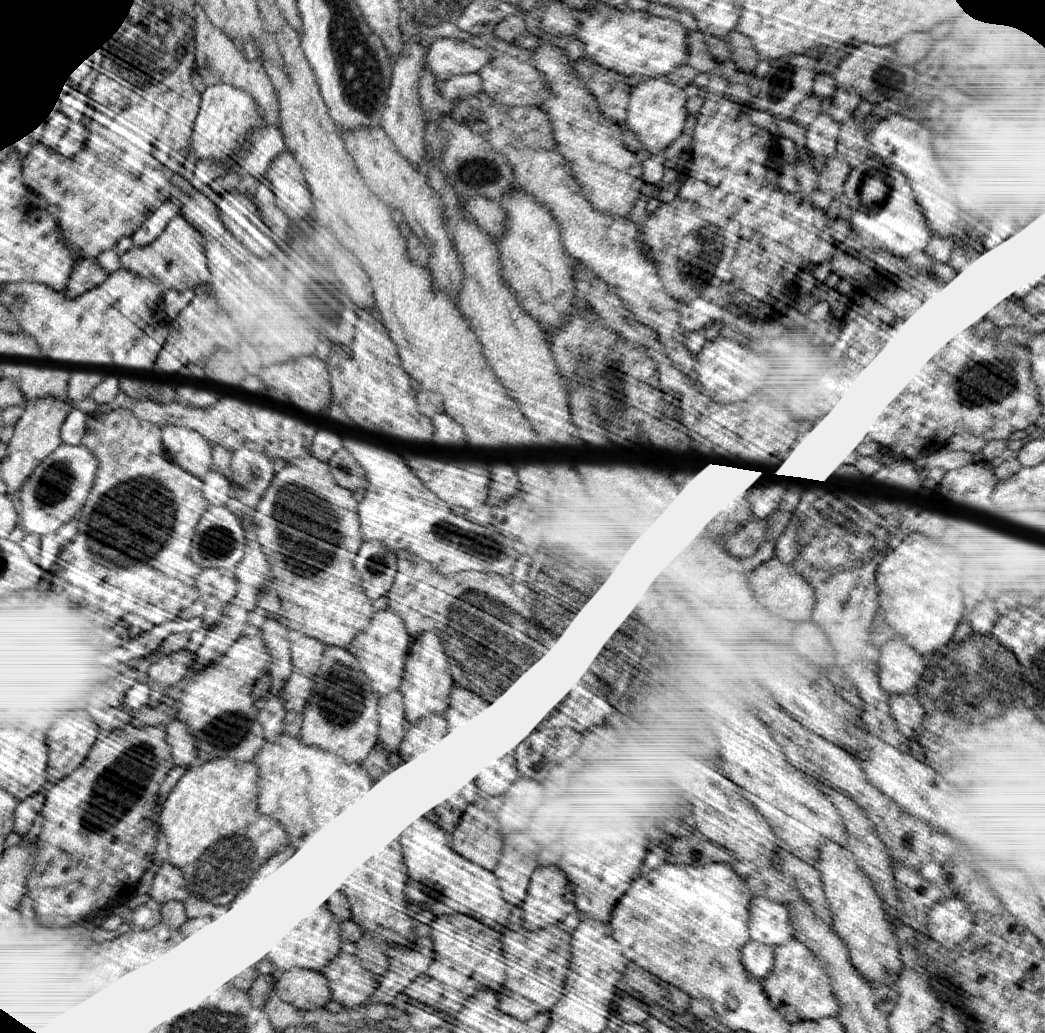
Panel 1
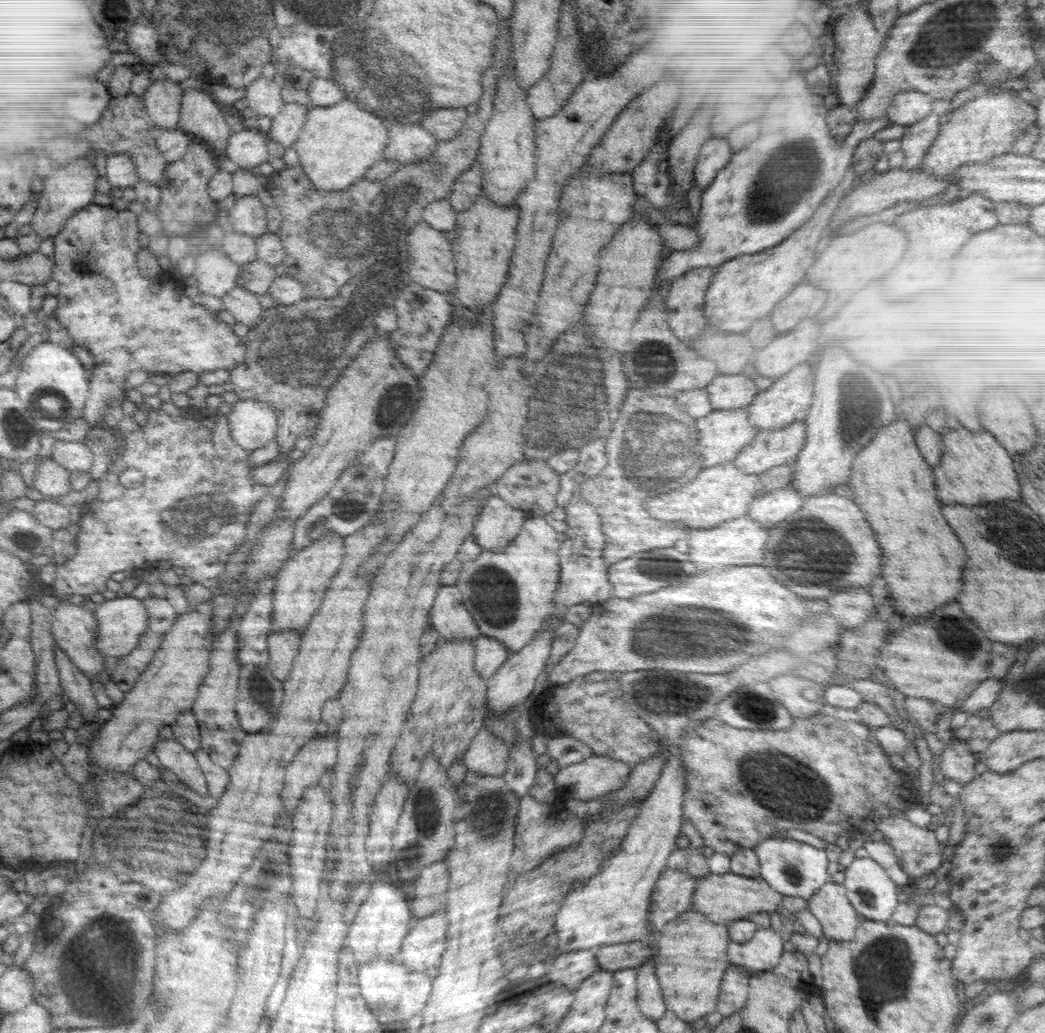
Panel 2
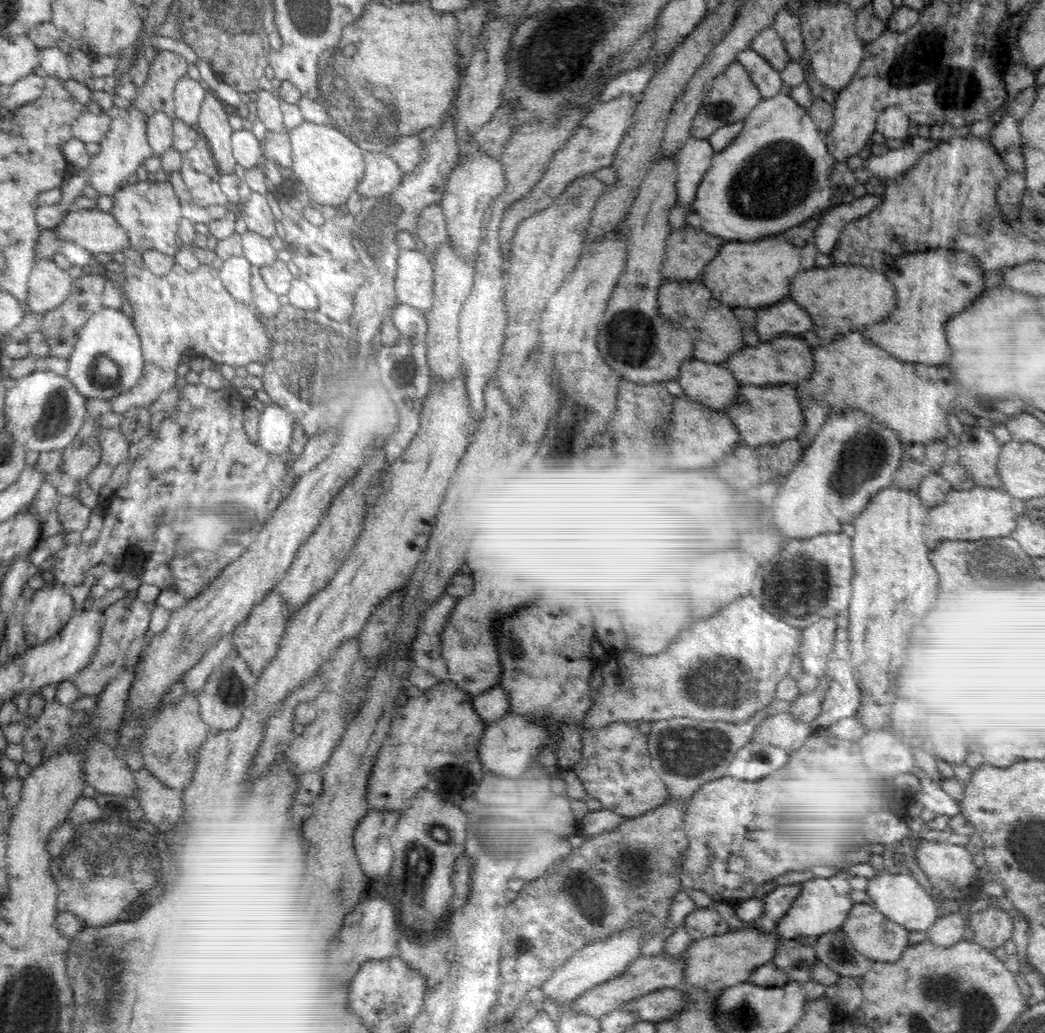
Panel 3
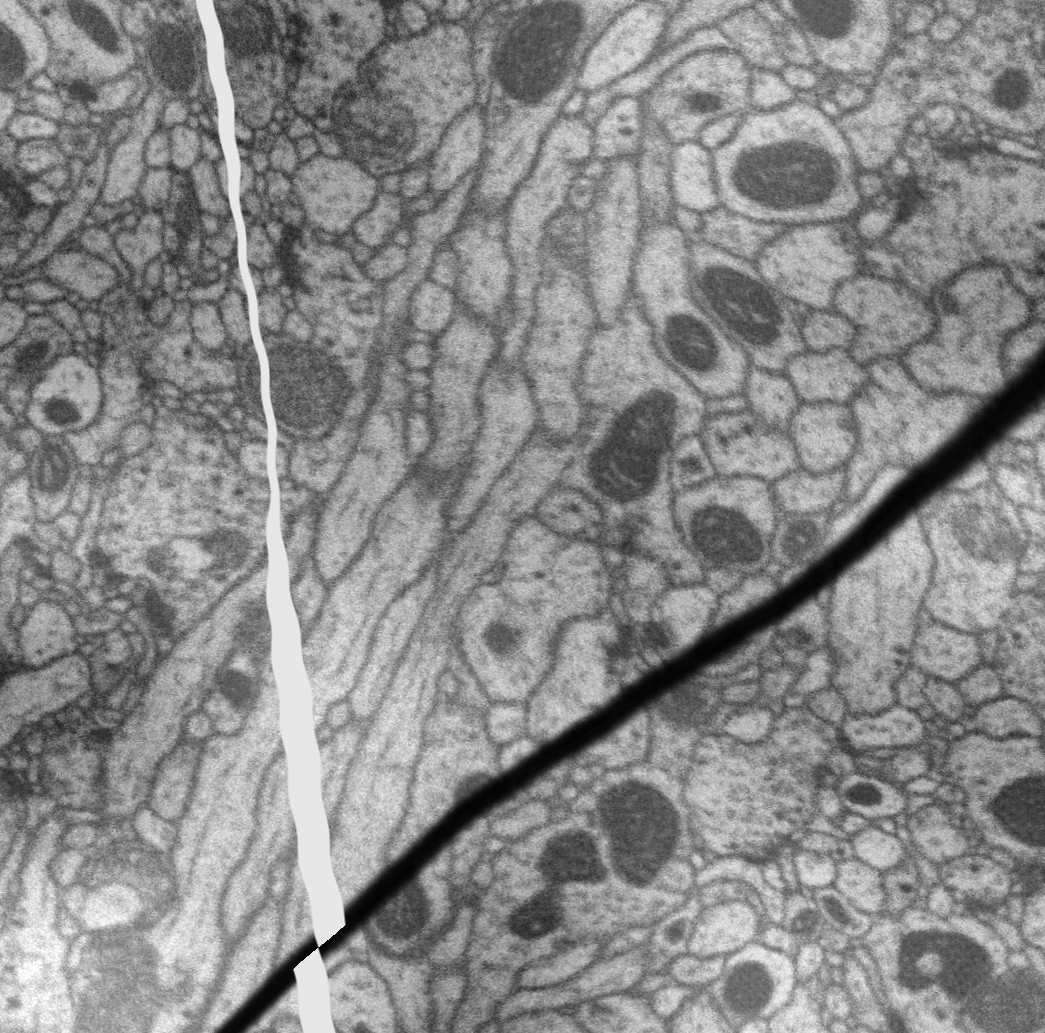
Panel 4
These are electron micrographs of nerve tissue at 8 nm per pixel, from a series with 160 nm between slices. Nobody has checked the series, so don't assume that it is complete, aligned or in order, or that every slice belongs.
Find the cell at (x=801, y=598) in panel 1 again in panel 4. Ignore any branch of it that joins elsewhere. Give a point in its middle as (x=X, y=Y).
(x=431, y=308)

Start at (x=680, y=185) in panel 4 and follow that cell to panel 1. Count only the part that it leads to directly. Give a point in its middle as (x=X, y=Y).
(x=768, y=921)

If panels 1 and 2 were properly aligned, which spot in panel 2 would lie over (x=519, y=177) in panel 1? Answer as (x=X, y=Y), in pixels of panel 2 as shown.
(x=246, y=677)

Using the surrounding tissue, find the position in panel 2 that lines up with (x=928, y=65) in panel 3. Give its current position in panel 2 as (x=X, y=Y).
(x=949, y=42)

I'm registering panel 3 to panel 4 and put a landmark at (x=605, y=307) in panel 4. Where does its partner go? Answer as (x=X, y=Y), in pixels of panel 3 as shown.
(x=555, y=311)

